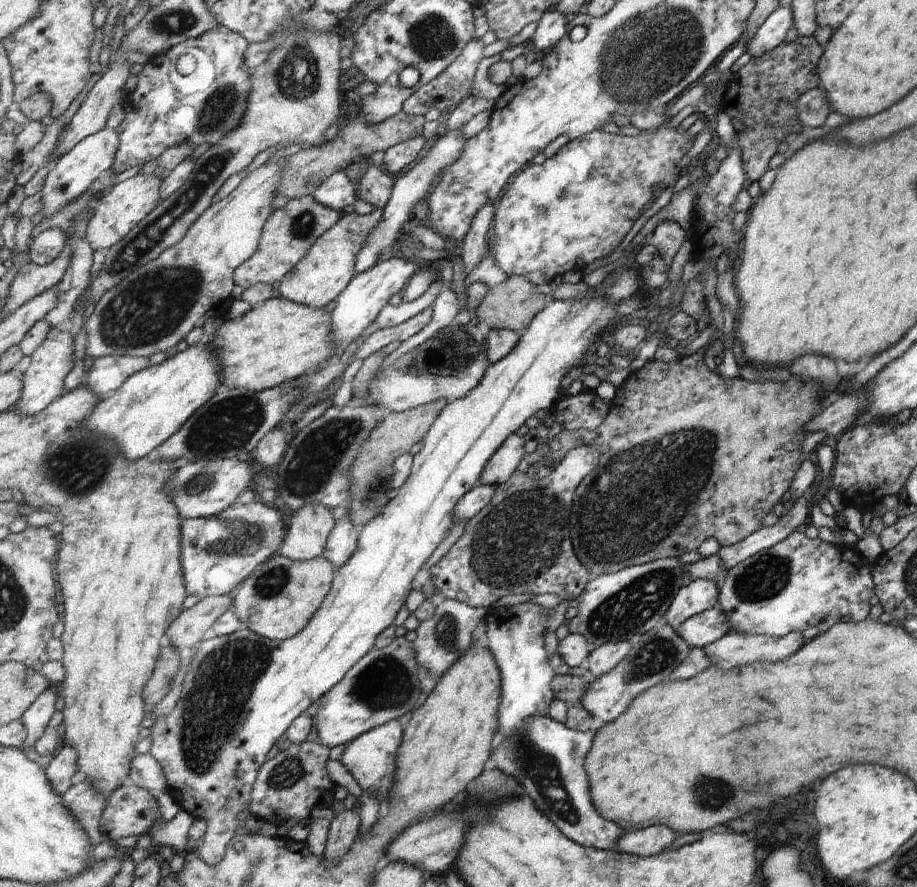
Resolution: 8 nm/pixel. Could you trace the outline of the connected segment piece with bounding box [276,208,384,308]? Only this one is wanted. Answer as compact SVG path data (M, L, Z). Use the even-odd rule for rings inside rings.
M377 208L369 216L359 216L355 211L350 210L343 213L339 222L321 238L318 238L318 241L310 248L310 253L299 262L295 270L286 274L276 285L278 295L315 308L332 307L336 298L358 274L355 264L358 261L358 254L362 252L364 246L353 242L349 232L358 226L365 226L367 228L366 236L369 236L382 224L383 219L384 210Z

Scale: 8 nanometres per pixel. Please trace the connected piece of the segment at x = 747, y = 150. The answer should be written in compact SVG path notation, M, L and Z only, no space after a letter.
M797 35L791 42L783 41L769 52L751 57L718 92L719 109L727 113L734 127L749 180L757 181L768 169L767 162L776 153L777 144L789 134L801 132L796 102L803 92L820 86L817 65L823 51L813 35Z

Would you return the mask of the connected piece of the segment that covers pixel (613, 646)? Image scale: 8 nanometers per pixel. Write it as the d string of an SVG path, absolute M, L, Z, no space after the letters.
M631 641L610 642L598 646L588 658L588 675L596 678L610 673L624 658L630 654L632 649Z

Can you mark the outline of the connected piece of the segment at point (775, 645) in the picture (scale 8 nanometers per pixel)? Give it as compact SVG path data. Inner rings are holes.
M734 632L725 633L721 638L705 645L702 649L711 664L721 670L767 660L779 662L795 654L803 646L800 632L790 632L781 638L765 635L743 636Z

